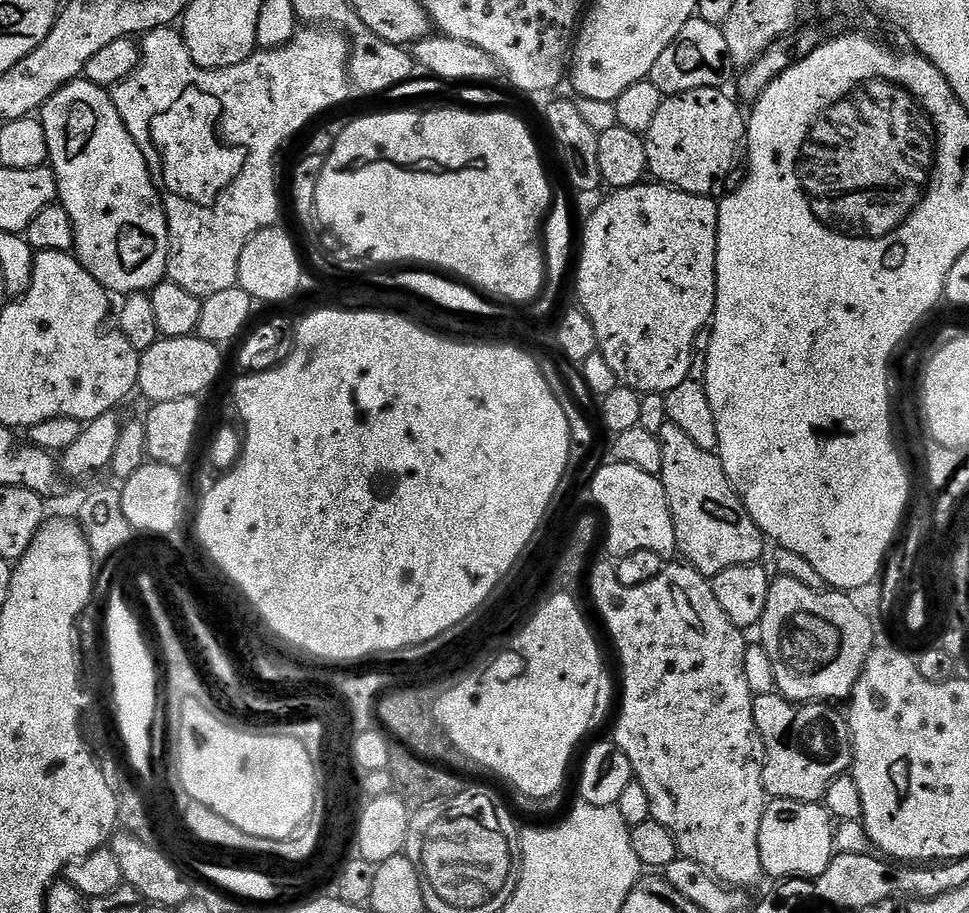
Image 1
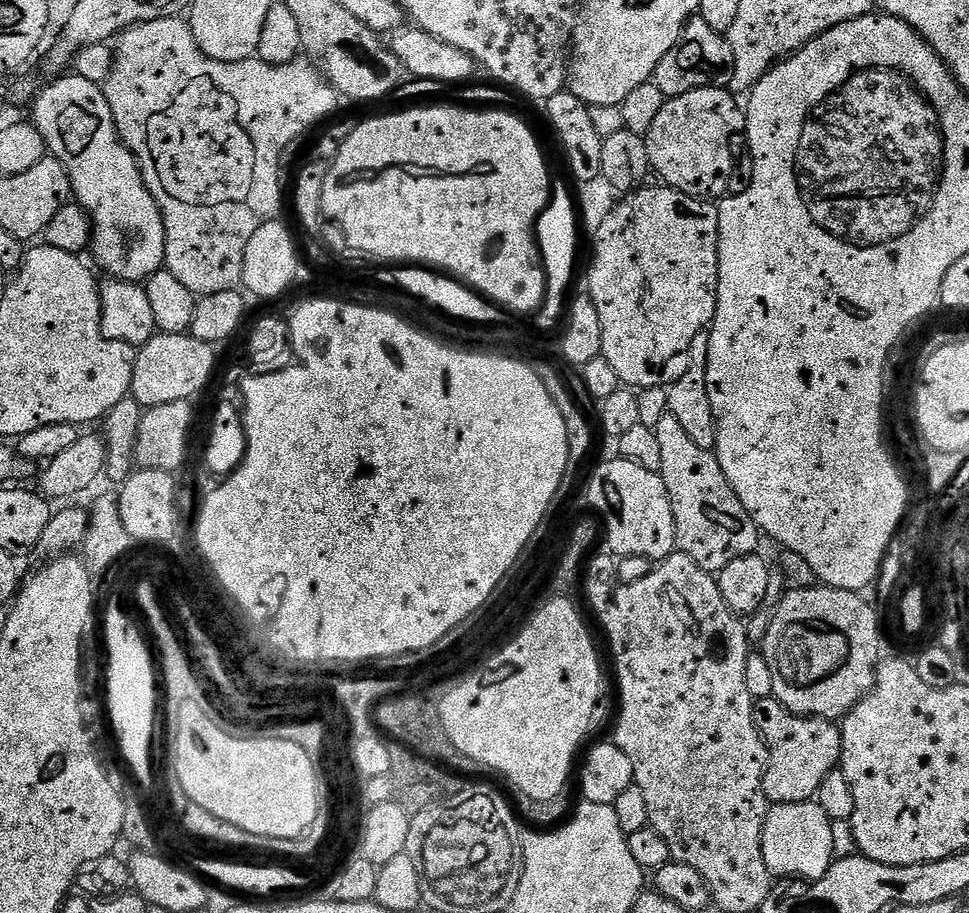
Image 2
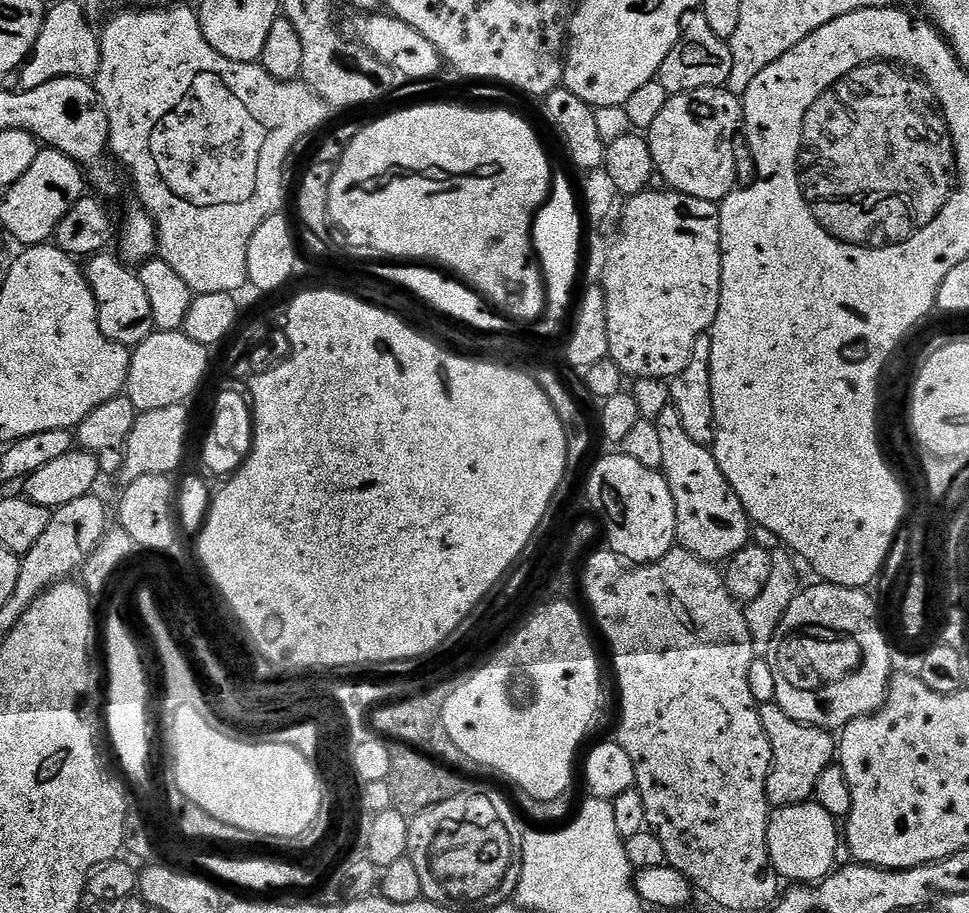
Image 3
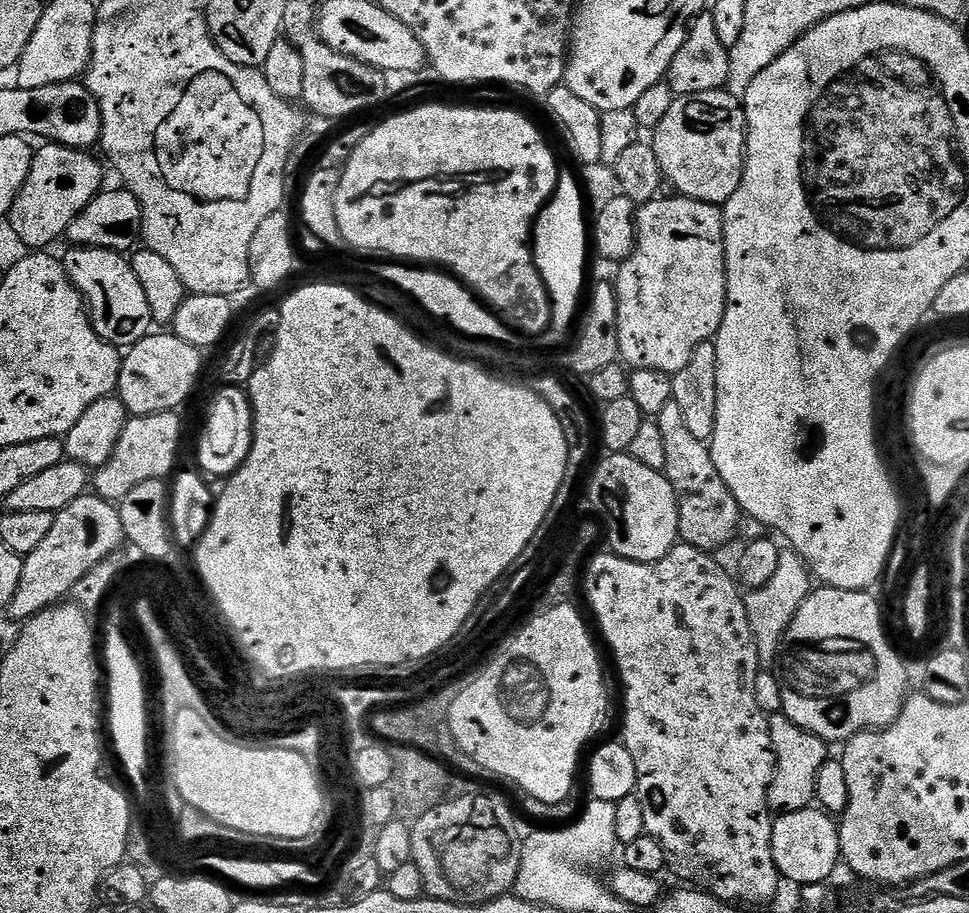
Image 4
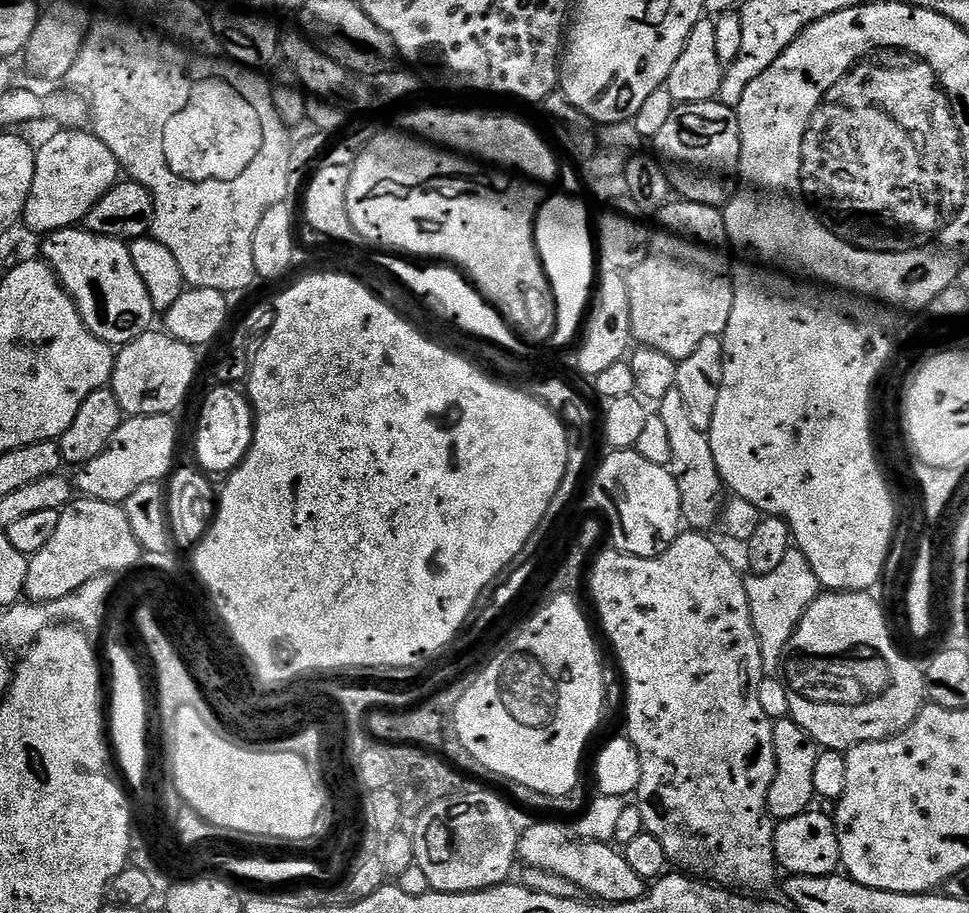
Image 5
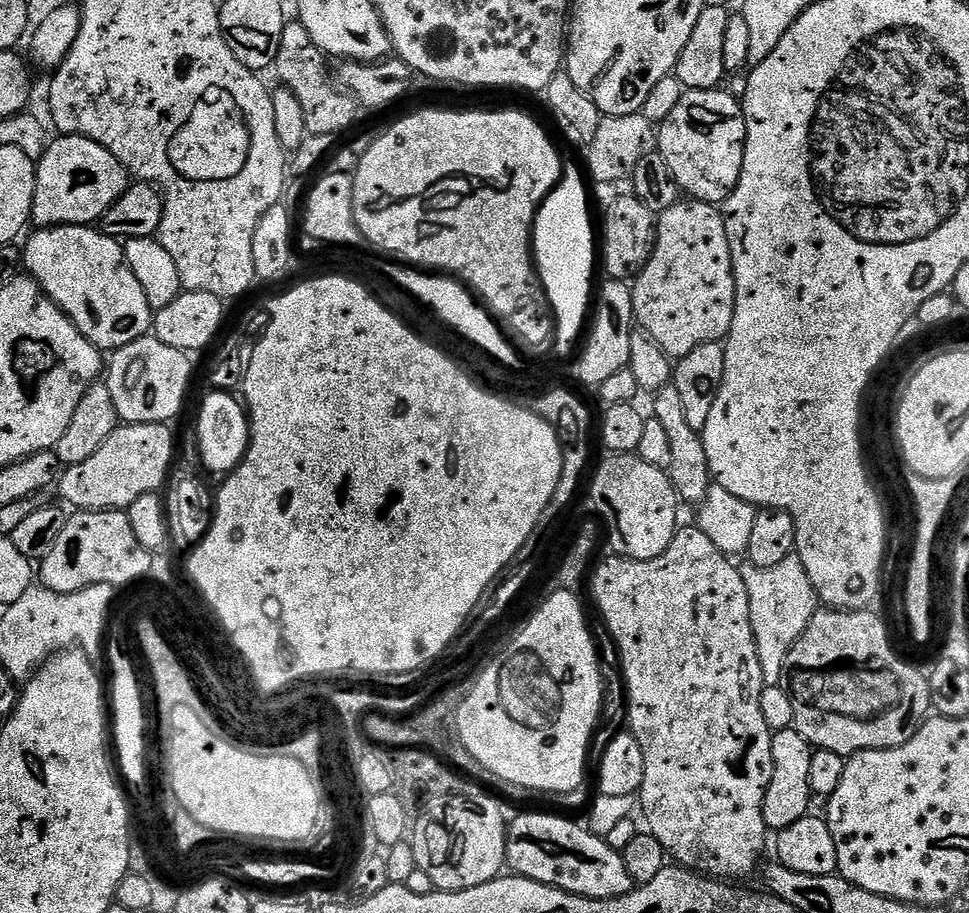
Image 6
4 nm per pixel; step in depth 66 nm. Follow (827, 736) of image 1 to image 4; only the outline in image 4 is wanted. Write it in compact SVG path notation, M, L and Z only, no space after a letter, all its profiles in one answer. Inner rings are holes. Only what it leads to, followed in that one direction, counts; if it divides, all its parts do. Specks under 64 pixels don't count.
M783 714L768 716L772 753L776 755L776 773L768 788L768 806L773 813L793 812L813 807L816 800L816 775L829 759L829 745L822 738L802 730Z

